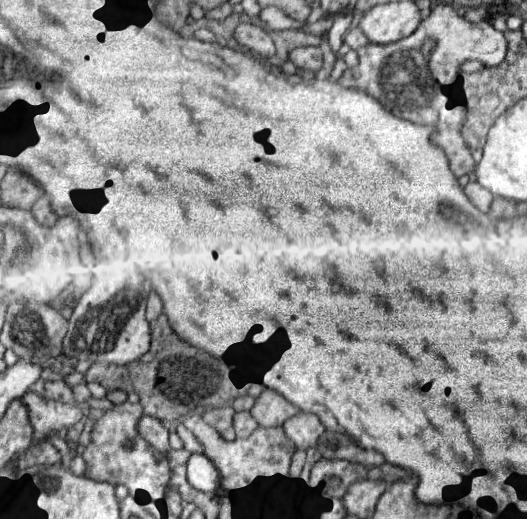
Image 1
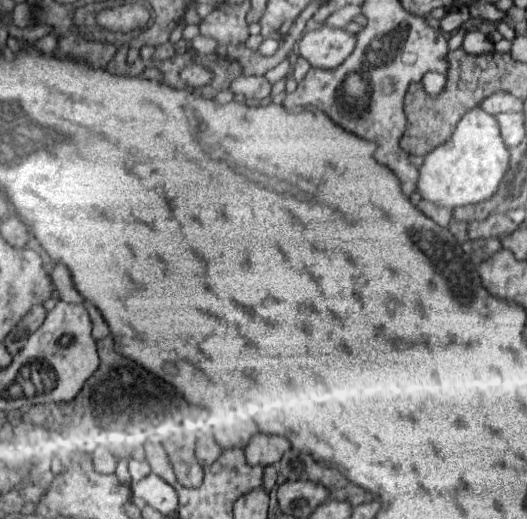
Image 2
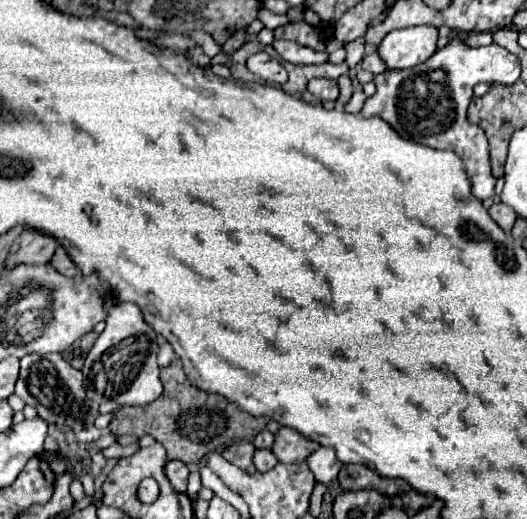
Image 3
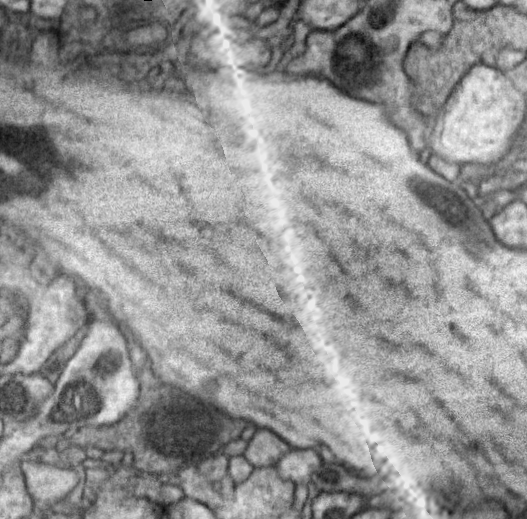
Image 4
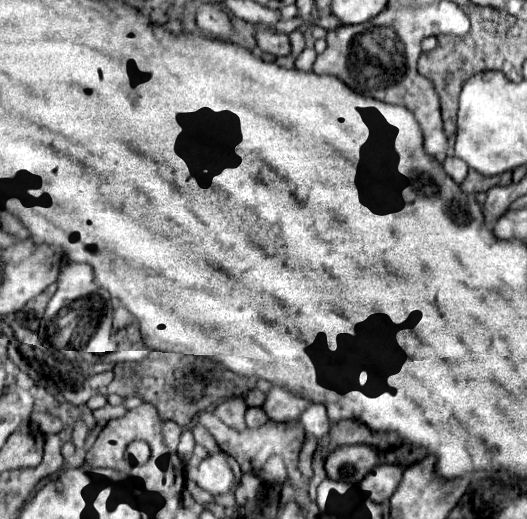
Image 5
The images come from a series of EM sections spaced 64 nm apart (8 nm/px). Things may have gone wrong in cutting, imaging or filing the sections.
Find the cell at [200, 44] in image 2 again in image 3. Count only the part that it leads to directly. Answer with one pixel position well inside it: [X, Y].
[292, 53]

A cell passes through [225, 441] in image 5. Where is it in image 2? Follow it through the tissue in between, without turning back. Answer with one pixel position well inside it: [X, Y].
[211, 504]

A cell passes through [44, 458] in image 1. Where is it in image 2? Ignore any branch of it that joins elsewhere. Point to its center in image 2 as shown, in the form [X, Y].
[32, 494]

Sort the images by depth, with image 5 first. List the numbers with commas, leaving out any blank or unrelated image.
5, 3, 1, 4, 2

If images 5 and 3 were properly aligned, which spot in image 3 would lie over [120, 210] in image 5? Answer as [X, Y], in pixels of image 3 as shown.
[167, 252]

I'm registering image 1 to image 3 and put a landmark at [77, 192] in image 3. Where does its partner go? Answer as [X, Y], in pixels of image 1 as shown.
[56, 146]

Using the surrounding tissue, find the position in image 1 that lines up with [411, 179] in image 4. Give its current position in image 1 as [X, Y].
[445, 205]

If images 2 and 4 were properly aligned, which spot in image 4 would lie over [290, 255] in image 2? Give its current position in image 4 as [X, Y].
[297, 223]

